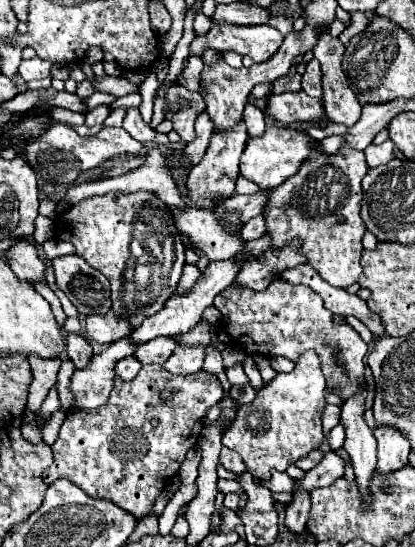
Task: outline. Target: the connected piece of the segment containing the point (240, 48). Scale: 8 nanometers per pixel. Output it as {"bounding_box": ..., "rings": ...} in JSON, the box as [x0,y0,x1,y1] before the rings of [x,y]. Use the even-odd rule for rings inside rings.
{"bounding_box":[190,24,284,62],"rings":[[[214,24],[204,38],[194,38],[190,44],[190,54],[200,56],[204,48],[214,48],[220,52],[238,52],[248,54],[254,62],[268,60],[278,46],[282,44],[284,36],[268,26],[230,26],[230,24]]]}

